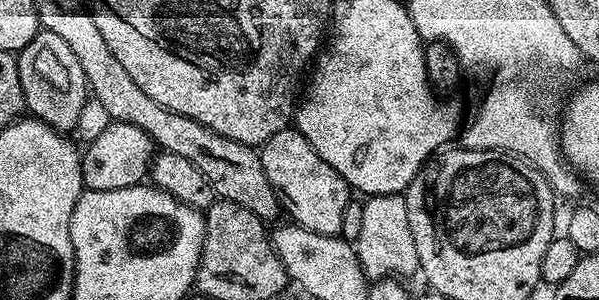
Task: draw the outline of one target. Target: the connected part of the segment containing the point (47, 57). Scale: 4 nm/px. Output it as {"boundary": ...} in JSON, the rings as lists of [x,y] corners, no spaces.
{"boundary":[[[39,30],[39,33],[24,47],[17,52],[17,75],[20,77],[22,95],[25,98],[25,108],[33,118],[41,120],[42,123],[57,129],[63,133],[70,133],[80,119],[80,112],[84,103],[89,98],[89,87],[84,77],[84,69],[76,58],[76,53],[56,33]]]}

